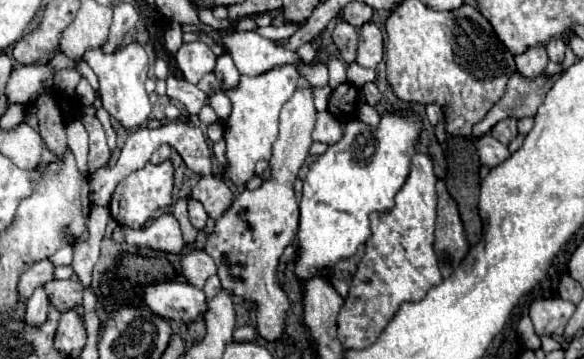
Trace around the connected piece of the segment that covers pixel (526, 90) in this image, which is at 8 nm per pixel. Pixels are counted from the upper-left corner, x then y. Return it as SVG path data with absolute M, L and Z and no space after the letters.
M519 74L511 76L503 98L491 108L491 112L485 116L483 122L475 124L473 136L487 134L497 122L501 122L505 118L533 116L537 112L539 104L543 102L543 96L547 94L547 88L551 88L553 82L555 82L555 76L553 78L537 76L535 80L523 80L523 76L519 76Z

